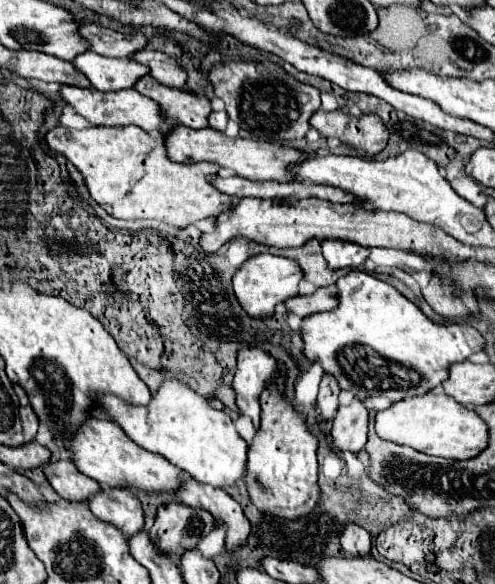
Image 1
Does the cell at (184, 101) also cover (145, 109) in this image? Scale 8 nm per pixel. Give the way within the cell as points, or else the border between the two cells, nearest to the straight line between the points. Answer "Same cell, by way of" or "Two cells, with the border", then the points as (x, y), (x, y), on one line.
Two cells, with the border (133, 88), (142, 96), (154, 100), (160, 107), (161, 115), (174, 124)

